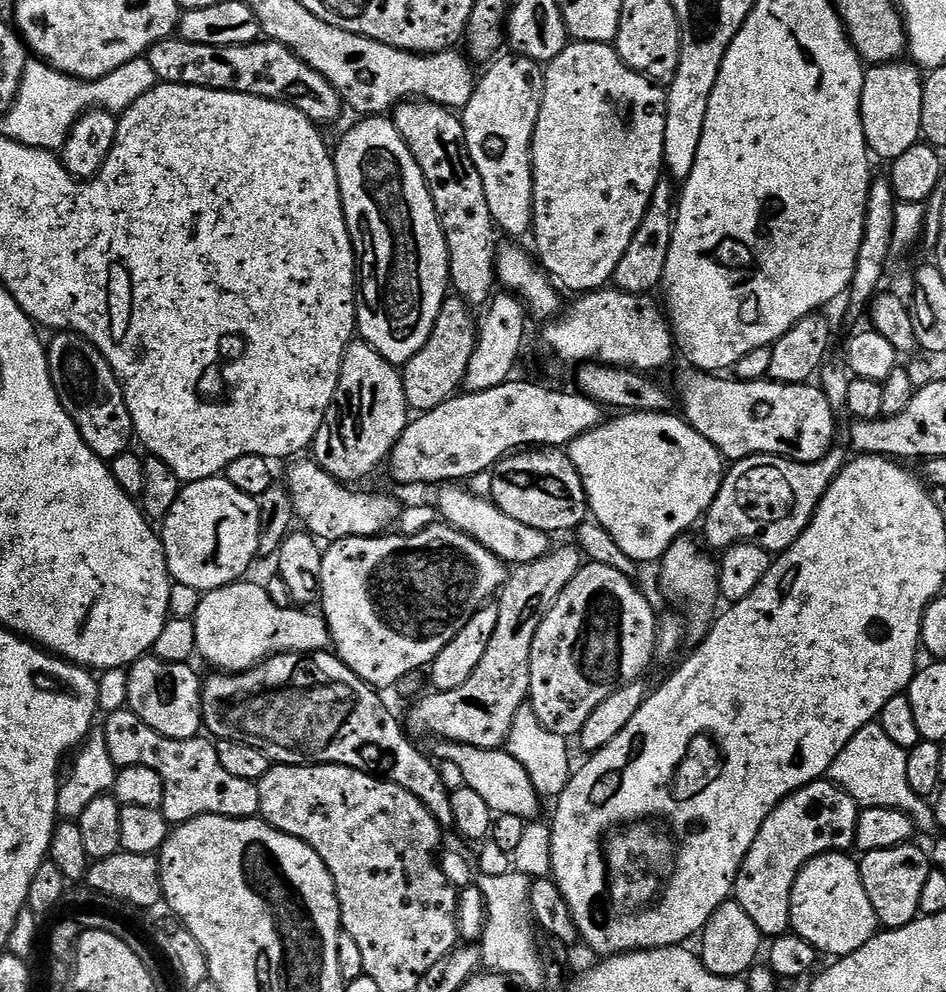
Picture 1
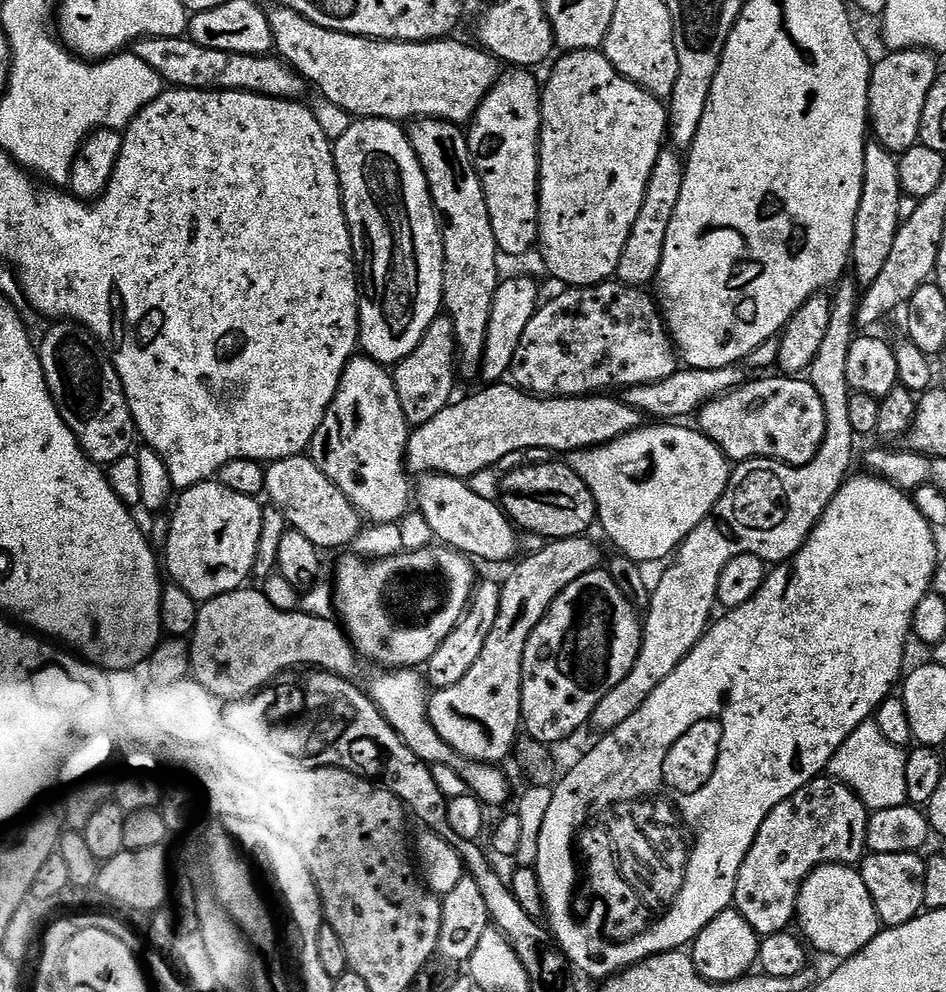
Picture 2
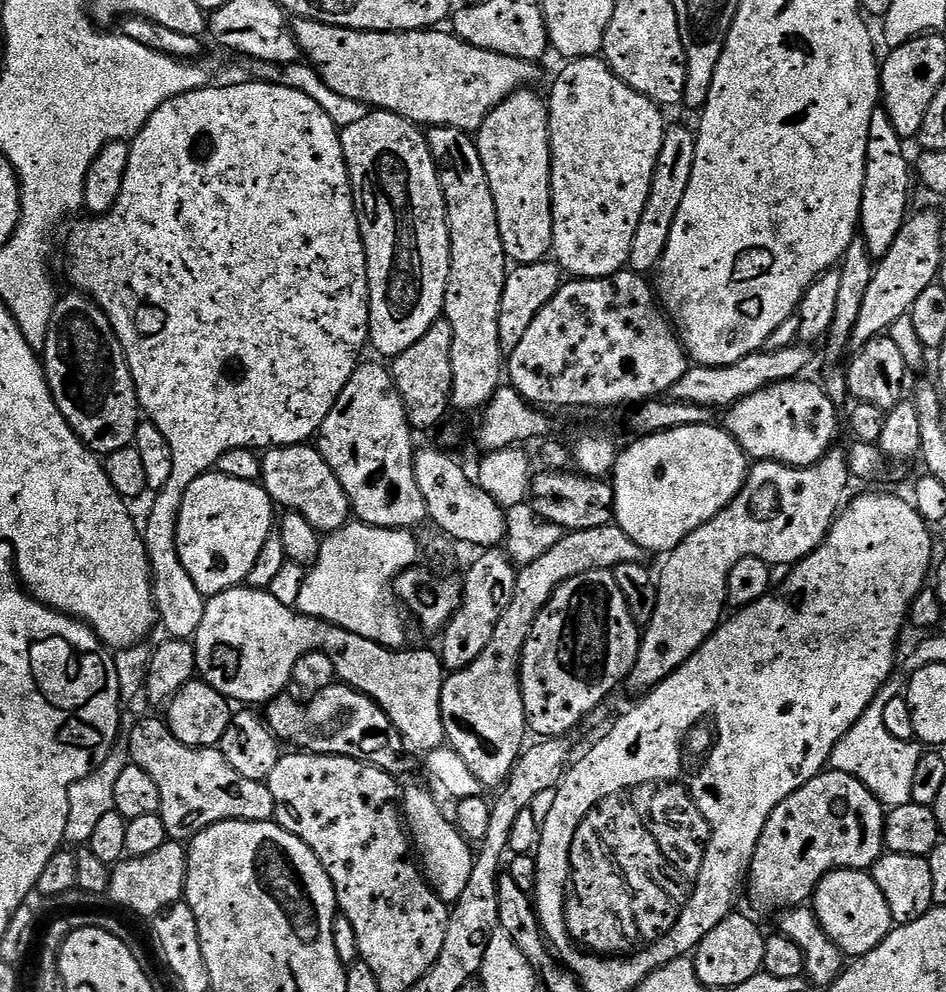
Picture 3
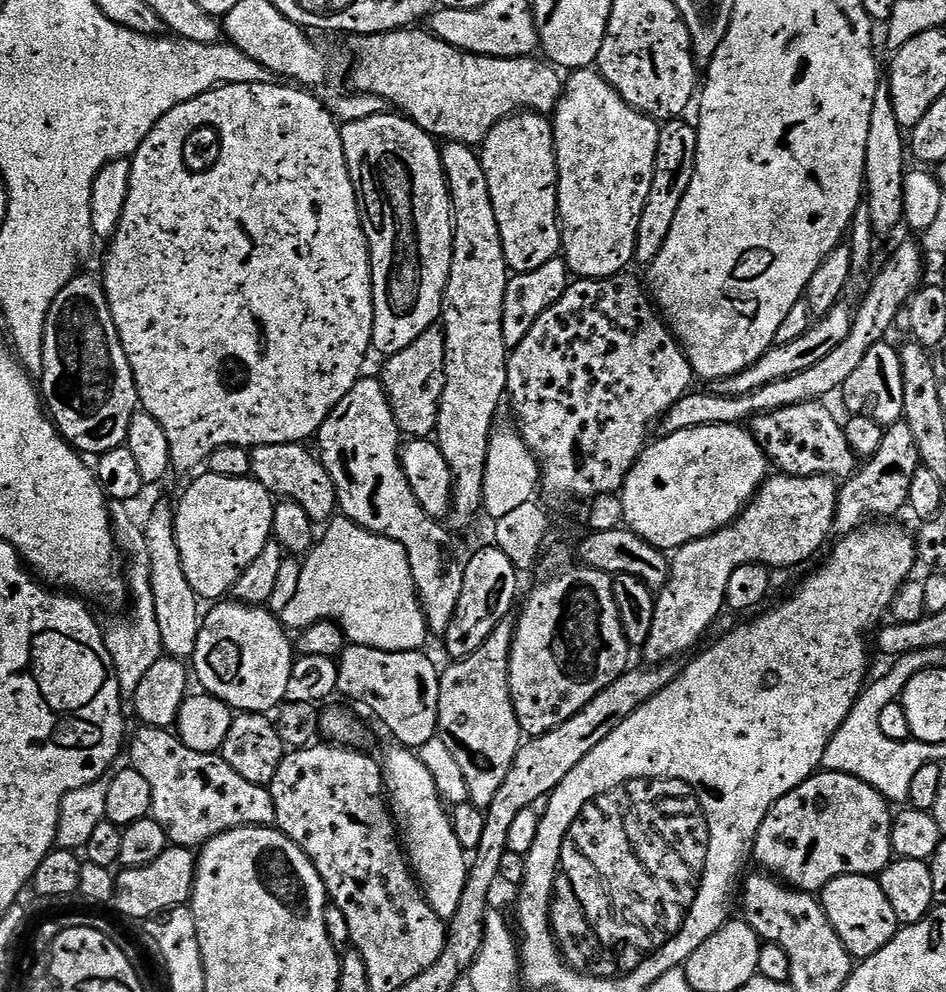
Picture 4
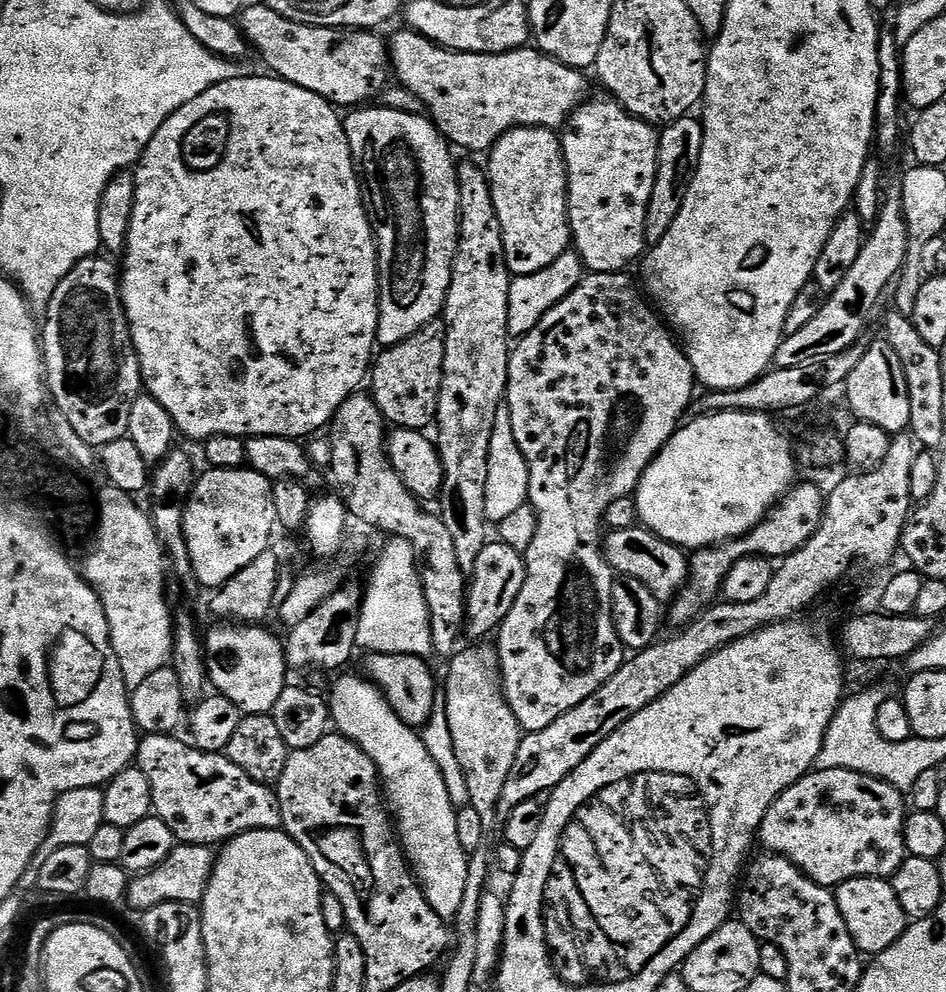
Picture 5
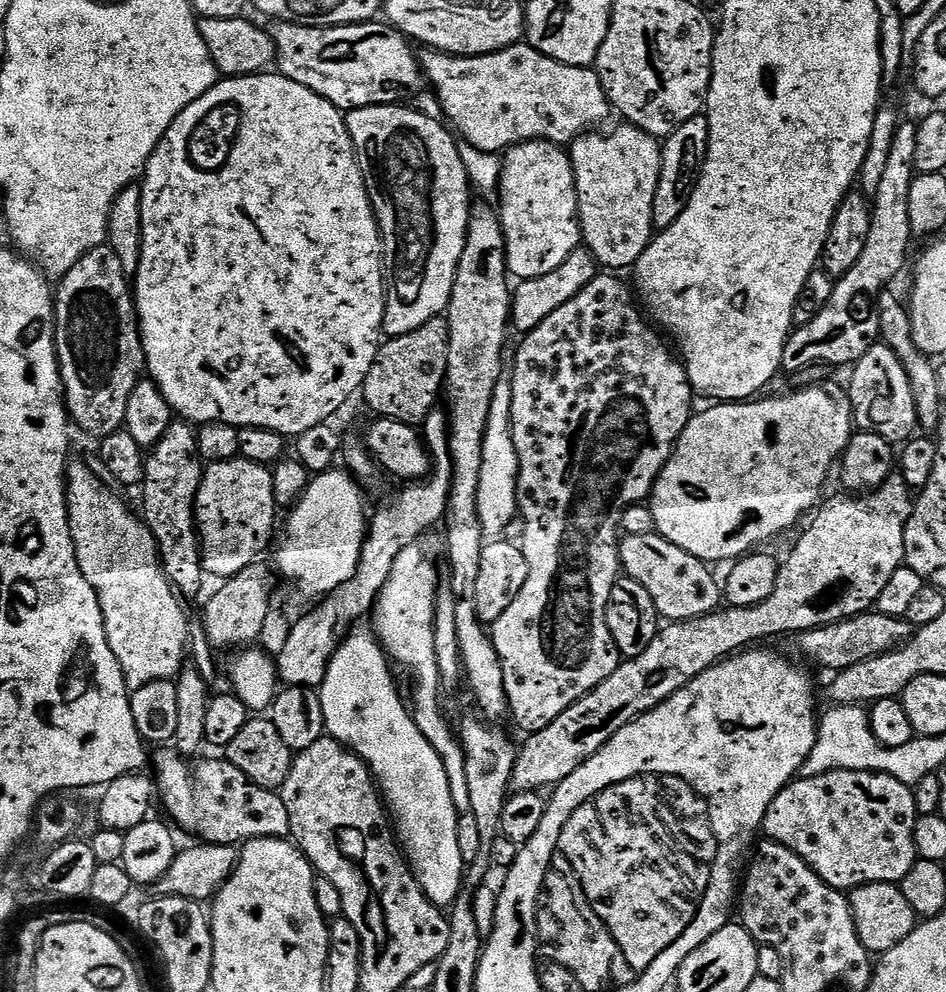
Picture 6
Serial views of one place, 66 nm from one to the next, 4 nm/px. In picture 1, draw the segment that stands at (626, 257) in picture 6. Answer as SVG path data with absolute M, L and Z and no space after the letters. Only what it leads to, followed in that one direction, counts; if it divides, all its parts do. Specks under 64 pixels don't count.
M578 40L570 42L544 68L544 93L542 106L538 110L538 122L534 126L532 139L532 177L534 178L534 198L532 199L532 230L531 235L536 236L540 243L536 256L546 272L563 288L572 290L574 294L587 294L599 291L612 279L614 270L622 260L626 249L630 246L630 238L634 238L634 230L642 222L646 210L650 206L650 198L654 194L654 186L662 179L664 168L664 151L662 142L666 134L666 102L668 97L665 89L659 83L653 82L641 72L634 71L622 62L612 44L602 42L586 42Z

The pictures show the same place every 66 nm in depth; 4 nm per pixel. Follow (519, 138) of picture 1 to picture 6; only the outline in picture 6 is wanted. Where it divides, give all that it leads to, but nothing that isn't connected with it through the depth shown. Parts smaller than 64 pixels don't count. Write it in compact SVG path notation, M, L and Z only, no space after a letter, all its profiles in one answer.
M531 140L525 144L516 144L503 153L499 196L498 211L500 225L504 228L504 249L508 259L508 270L517 281L542 278L542 274L558 270L558 266L562 266L562 262L566 262L566 258L570 258L570 254L574 254L574 250L581 247L574 166L571 155L561 145L551 144L549 140Z

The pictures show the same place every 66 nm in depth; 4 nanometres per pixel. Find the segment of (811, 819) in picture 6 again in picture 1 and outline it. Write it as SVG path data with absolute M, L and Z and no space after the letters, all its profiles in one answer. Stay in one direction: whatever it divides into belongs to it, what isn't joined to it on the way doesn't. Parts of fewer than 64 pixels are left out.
M821 778L813 784L807 784L805 788L799 788L797 792L787 796L784 801L762 822L762 830L758 830L758 838L750 846L746 858L736 875L734 900L746 910L746 914L758 926L761 937L775 938L785 935L792 927L790 918L790 898L794 890L794 882L798 874L814 858L818 858L827 852L849 851L856 842L858 830L858 818L861 807L850 794L846 794L831 779Z

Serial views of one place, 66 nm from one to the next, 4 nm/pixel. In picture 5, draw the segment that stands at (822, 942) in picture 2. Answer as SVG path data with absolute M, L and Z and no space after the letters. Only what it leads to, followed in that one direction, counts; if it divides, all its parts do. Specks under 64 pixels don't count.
M863 876L842 882L835 889L836 905L842 910L842 919L846 922L846 930L850 930L850 938L854 938L856 948L865 957L877 956L882 950L894 946L898 938L908 929L908 916L898 906L898 894L894 894L891 883L879 876Z

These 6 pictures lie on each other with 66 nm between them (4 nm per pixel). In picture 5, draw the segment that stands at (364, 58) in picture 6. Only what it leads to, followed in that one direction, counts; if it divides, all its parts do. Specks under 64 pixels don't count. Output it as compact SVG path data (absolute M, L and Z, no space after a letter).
M263 2L249 3L238 23L249 45L260 51L279 79L302 86L333 106L360 106L371 101L390 76L390 48L375 31L309 26L270 10Z

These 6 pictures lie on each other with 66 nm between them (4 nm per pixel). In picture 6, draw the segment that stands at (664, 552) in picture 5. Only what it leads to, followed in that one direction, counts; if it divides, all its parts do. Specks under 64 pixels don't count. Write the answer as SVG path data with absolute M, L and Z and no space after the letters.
M657 531L624 536L620 541L620 567L623 575L650 590L650 598L654 598L661 621L693 620L721 607L722 584L708 569L711 567L705 561L694 558L694 554L682 550L682 546L674 546L674 542Z

